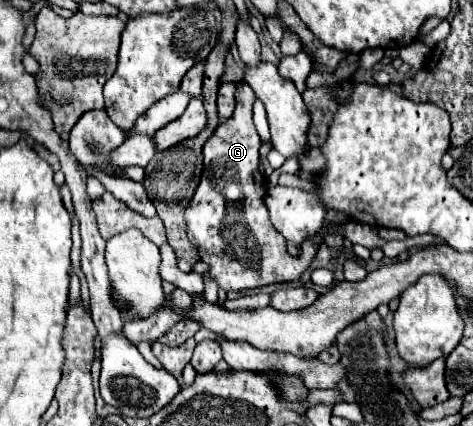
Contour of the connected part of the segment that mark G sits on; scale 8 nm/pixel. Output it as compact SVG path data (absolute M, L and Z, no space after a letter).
M237 84L234 114L226 122L220 122L204 144L204 172L192 202L184 210L188 238L198 248L200 260L208 264L210 278L224 292L242 292L274 282L298 280L318 250L314 238L310 237L301 247L302 256L290 256L284 236L270 224L264 204L268 184L258 168L260 136L254 128L254 100L256 96L248 84Z

